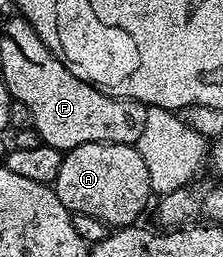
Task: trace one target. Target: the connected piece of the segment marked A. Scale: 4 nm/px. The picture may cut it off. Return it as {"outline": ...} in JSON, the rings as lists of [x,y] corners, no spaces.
{"outline":[[[112,142],[81,144],[66,151],[61,160],[61,172],[53,183],[57,200],[72,214],[84,214],[101,220],[105,225],[118,228],[134,226],[140,221],[147,201],[153,198],[149,171],[141,160],[138,145],[126,146]]]}

